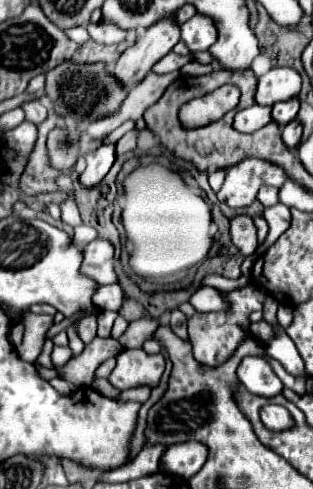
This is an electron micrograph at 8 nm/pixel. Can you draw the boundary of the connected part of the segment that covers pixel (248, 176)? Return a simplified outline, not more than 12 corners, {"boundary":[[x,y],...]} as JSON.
{"boundary":[[261,158],[227,168],[217,198],[245,208],[261,186],[281,188],[287,174]]}

